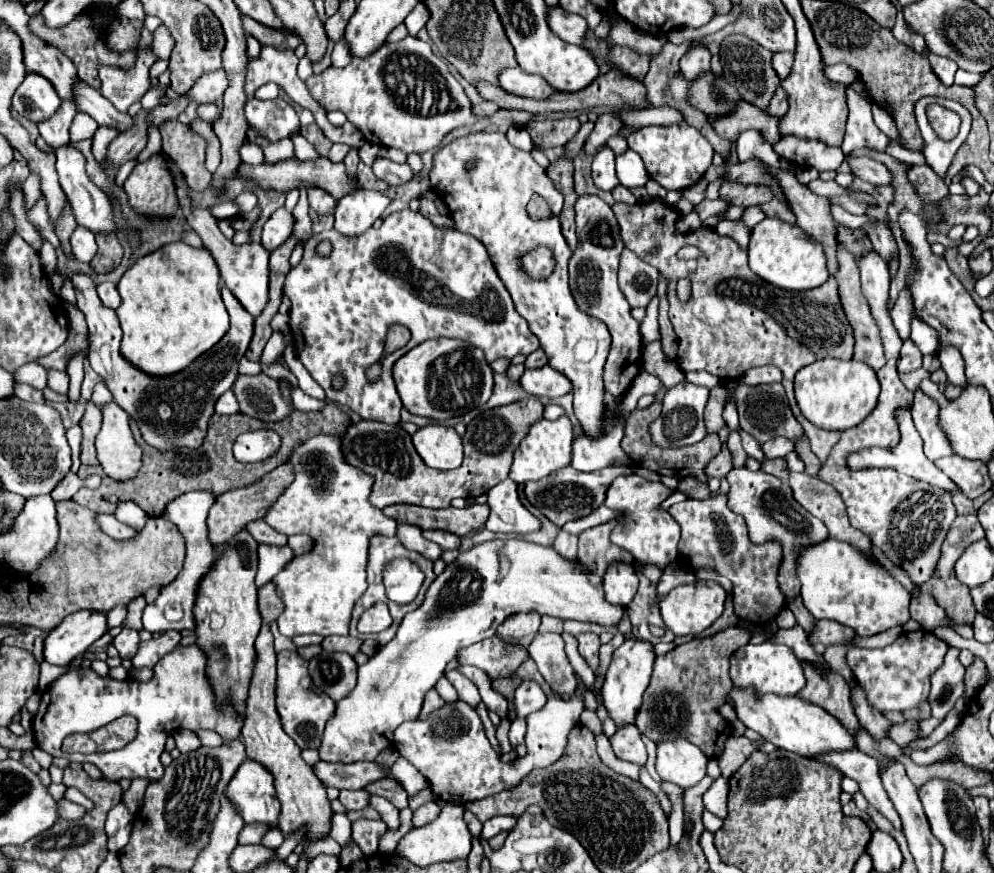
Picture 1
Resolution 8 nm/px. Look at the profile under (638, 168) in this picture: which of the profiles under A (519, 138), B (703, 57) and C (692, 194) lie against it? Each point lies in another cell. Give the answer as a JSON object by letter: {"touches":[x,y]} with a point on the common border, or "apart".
{"A":"apart","B":"apart","C":"apart"}

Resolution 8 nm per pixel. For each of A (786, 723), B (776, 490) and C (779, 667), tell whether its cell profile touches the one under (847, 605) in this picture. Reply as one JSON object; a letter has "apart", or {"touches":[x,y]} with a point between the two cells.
{"A":"apart","B":{"touches":[797,555]},"C":"apart"}

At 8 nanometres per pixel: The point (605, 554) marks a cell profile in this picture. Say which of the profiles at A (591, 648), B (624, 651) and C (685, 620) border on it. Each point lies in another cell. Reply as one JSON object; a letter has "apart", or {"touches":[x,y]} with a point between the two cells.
{"A":"apart","B":"apart","C":"apart"}

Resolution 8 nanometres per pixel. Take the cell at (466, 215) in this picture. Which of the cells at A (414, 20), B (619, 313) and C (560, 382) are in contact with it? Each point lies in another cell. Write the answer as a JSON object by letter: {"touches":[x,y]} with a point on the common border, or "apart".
{"A":"apart","B":{"touches":[590,315]},"C":{"touches":[563,374]}}

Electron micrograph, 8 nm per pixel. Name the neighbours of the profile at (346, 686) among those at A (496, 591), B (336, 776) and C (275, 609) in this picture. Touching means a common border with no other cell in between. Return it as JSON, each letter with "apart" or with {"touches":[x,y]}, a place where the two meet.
{"A":{"touches":[352,688]},"B":"apart","C":"apart"}

